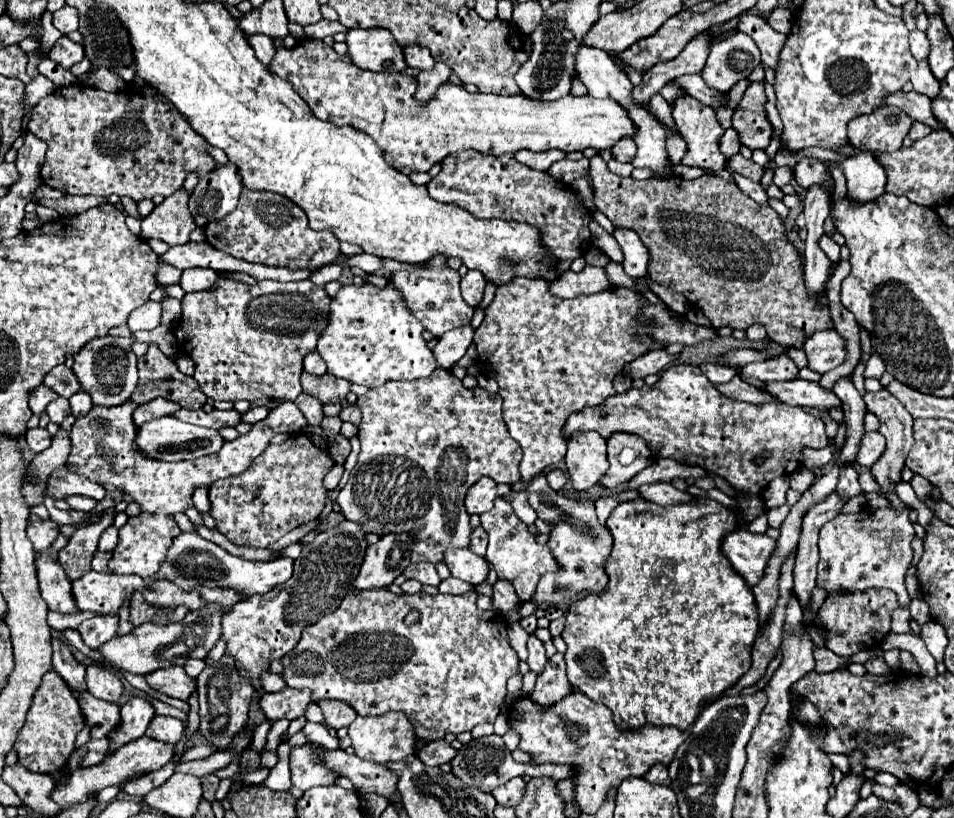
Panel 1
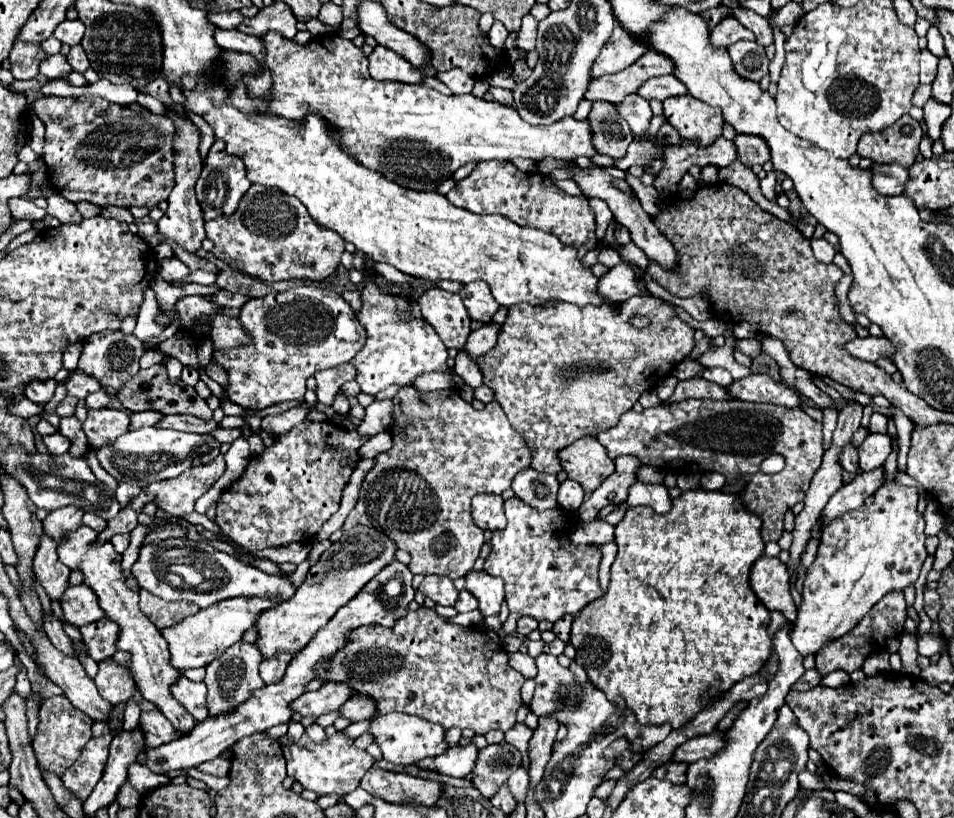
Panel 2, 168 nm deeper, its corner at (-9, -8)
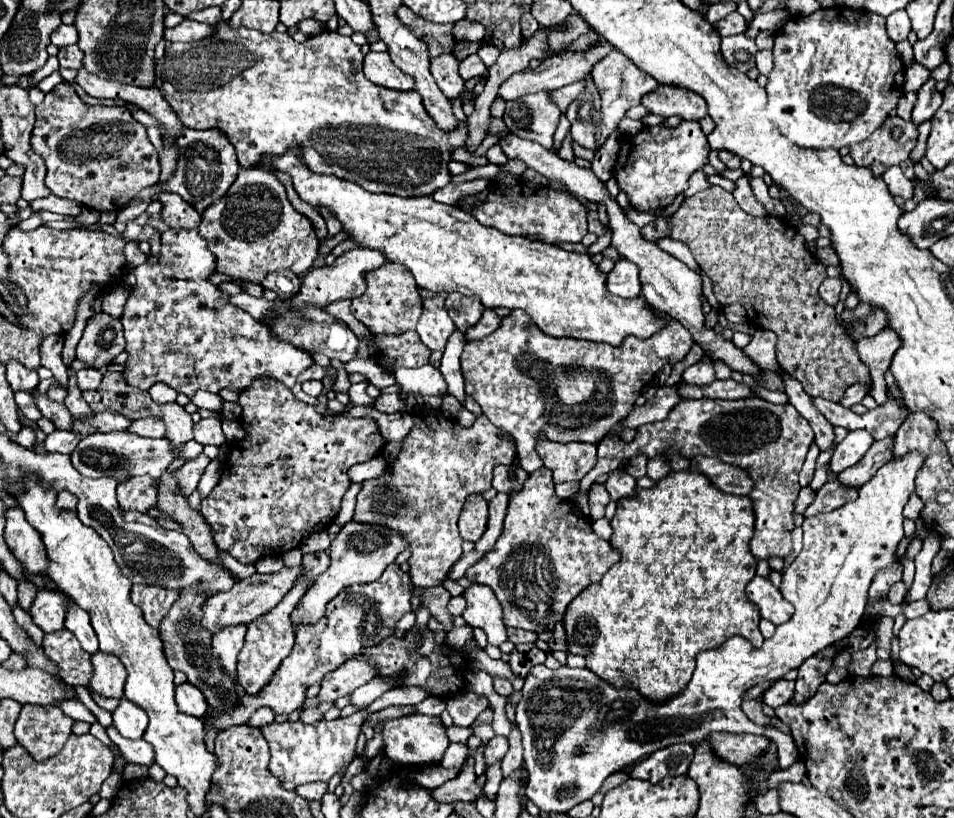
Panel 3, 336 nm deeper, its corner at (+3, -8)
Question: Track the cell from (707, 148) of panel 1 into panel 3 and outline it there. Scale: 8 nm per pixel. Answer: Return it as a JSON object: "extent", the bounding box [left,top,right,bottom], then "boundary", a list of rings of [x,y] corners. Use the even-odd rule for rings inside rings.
{"extent":[642,86,708,120],"boundary":[[[662,86],[658,88],[658,92],[646,94],[642,98],[642,104],[650,114],[656,114],[660,118],[680,116],[682,120],[702,120],[708,114],[702,96],[674,86]]]}

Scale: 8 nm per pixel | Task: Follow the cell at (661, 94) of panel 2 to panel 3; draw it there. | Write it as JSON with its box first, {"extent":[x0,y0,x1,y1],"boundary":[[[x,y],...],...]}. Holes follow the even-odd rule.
{"extent":[592,50,660,140],"boundary":[[[618,50],[610,52],[610,56],[602,58],[594,66],[592,80],[600,88],[600,96],[602,96],[602,140],[606,140],[608,134],[618,126],[618,122],[624,118],[624,112],[628,108],[640,104],[640,100],[642,100],[644,94],[654,92],[660,86],[658,80],[654,80],[652,76],[648,76],[646,72],[642,72],[636,64],[632,64],[632,60],[628,60]]]}

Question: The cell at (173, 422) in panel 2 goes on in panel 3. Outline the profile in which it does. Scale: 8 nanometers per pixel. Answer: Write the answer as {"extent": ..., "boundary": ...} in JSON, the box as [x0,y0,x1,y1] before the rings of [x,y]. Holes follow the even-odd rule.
{"extent":[128,416,166,438],"boundary":[[[156,416],[136,420],[136,422],[132,422],[132,426],[128,430],[138,434],[138,436],[152,436],[152,438],[166,436],[166,424],[160,418],[156,418]]]}

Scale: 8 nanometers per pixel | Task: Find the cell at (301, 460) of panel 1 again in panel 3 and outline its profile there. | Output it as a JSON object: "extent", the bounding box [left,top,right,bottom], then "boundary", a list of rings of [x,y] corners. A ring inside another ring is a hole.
{"extent":[200,380,384,564],"boundary":[[[254,380],[254,384],[250,384],[250,388],[242,390],[240,392],[240,406],[242,406],[242,418],[240,418],[240,424],[242,428],[246,430],[246,438],[242,442],[236,442],[230,446],[230,454],[228,454],[228,460],[224,464],[224,470],[222,470],[222,476],[220,476],[220,482],[218,486],[210,492],[210,496],[206,496],[202,500],[202,506],[200,506],[200,514],[204,516],[206,524],[210,524],[210,530],[212,530],[212,536],[214,536],[214,542],[220,550],[226,550],[230,552],[238,562],[242,564],[252,564],[254,560],[258,558],[264,558],[264,556],[282,556],[284,552],[292,550],[292,548],[298,548],[300,542],[304,538],[308,538],[312,532],[316,530],[324,530],[338,514],[340,510],[340,500],[344,496],[344,492],[348,490],[350,486],[350,480],[348,480],[348,468],[352,464],[358,464],[358,462],[366,462],[370,460],[372,456],[378,454],[378,450],[384,446],[384,438],[380,436],[380,430],[378,430],[378,424],[374,420],[368,420],[368,418],[348,418],[348,416],[322,416],[314,410],[314,406],[310,404],[304,404],[300,400],[294,398],[294,394],[290,392],[290,388],[286,388],[282,382],[262,382],[262,380]]]}

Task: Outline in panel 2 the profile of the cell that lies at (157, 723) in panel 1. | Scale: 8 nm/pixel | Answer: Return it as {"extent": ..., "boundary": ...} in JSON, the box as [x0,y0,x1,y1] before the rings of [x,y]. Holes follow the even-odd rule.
{"extent":[140,710,178,748],"boundary":[[[158,710],[142,712],[140,714],[140,728],[144,734],[144,744],[148,748],[156,748],[156,746],[162,746],[162,744],[178,738],[178,732],[170,724],[170,720],[164,718],[164,714]]]}

